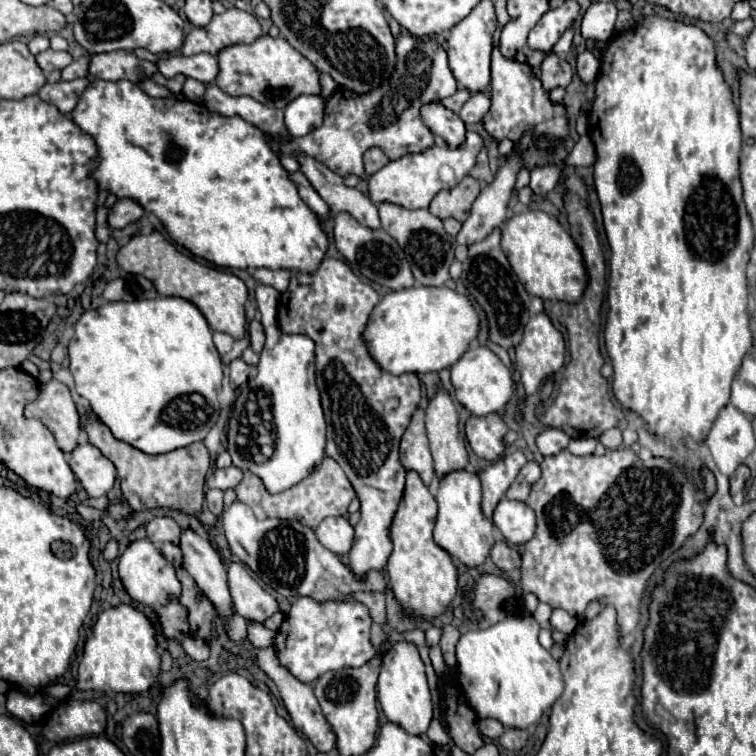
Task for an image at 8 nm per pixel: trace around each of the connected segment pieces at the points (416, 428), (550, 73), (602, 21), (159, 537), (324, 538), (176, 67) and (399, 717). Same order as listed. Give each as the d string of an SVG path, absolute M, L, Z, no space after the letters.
M417 408L411 418L411 424L407 426L407 430L401 438L401 464L407 470L419 472L423 482L429 486L435 476L435 468L433 468L433 456L429 452L423 418L425 418L425 412L421 408Z
M547 54L547 58L541 64L541 82L547 90L555 88L555 86L563 86L567 88L573 82L573 68L567 60L559 58L557 54Z
M595 2L583 16L581 34L585 40L609 40L617 20L617 6L613 2Z
M153 516L145 524L145 532L147 532L147 540L151 540L153 544L161 544L167 540L179 542L181 526L171 516Z
M325 518L317 528L315 528L317 540L335 552L337 556L343 556L351 550L353 544L353 528L345 518Z
M177 54L173 58L157 62L157 68L167 78L173 78L175 74L183 74L183 76L187 76L187 78L191 76L203 84L215 82L215 76L219 74L219 62L211 54L195 54L189 58L183 54Z
M401 640L391 650L387 650L381 656L381 660L383 660L383 666L381 666L379 684L377 684L377 696L379 696L383 714L387 716L389 722L399 724L409 734L425 734L433 716L433 702L431 702L433 698L427 684L425 662L421 660L417 646L413 642Z

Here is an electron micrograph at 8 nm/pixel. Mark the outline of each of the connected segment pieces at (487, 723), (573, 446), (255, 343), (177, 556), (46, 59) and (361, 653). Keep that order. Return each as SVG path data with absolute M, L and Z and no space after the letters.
M493 718L481 720L481 722L479 722L479 730L481 730L481 734L483 734L485 738L489 738L489 740L497 740L497 738L505 732L503 724L501 724L499 720L493 720Z
M585 436L585 438L575 438L571 439L569 442L568 450L571 450L573 454L577 454L577 456L583 456L583 454L591 454L593 450L595 450L595 444L597 444L597 440L595 438L591 438Z
M253 320L253 322L249 324L249 336L251 336L251 348L253 348L257 354L261 354L263 344L265 344L265 332L263 332L263 326L261 326L259 320Z
M161 544L159 546L159 552L167 558L167 562L175 564L175 566L181 566L183 564L183 556L181 556L181 548L177 544Z
M49 48L49 50L41 52L41 54L37 54L37 64L45 74L49 74L53 70L63 70L71 62L73 62L73 58L71 58L69 52L55 52L55 50Z
M297 598L277 630L275 652L283 668L297 680L313 682L317 676L345 666L359 668L369 662L377 650L369 642L371 616L365 604L355 600L333 600L317 604L313 598Z

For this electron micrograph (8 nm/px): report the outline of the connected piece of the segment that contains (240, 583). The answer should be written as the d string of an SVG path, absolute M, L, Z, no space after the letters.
M242 563L229 566L229 590L235 604L235 612L247 620L263 622L267 616L277 612L277 602L267 594Z

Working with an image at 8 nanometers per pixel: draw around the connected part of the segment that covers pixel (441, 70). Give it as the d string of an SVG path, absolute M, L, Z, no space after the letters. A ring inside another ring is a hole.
M403 32L395 42L399 62L387 84L361 96L349 92L347 88L337 88L327 100L323 124L307 136L289 136L289 144L281 146L279 150L283 154L291 154L297 150L305 152L339 176L361 176L363 152L373 146L381 148L393 160L401 158L407 152L421 152L433 146L435 136L419 120L419 108L429 100L443 100L455 94L457 80L447 64L447 54L439 42L416 40L407 32ZM425 58L429 58L429 66L425 66ZM411 62L419 62L419 66L411 68Z

